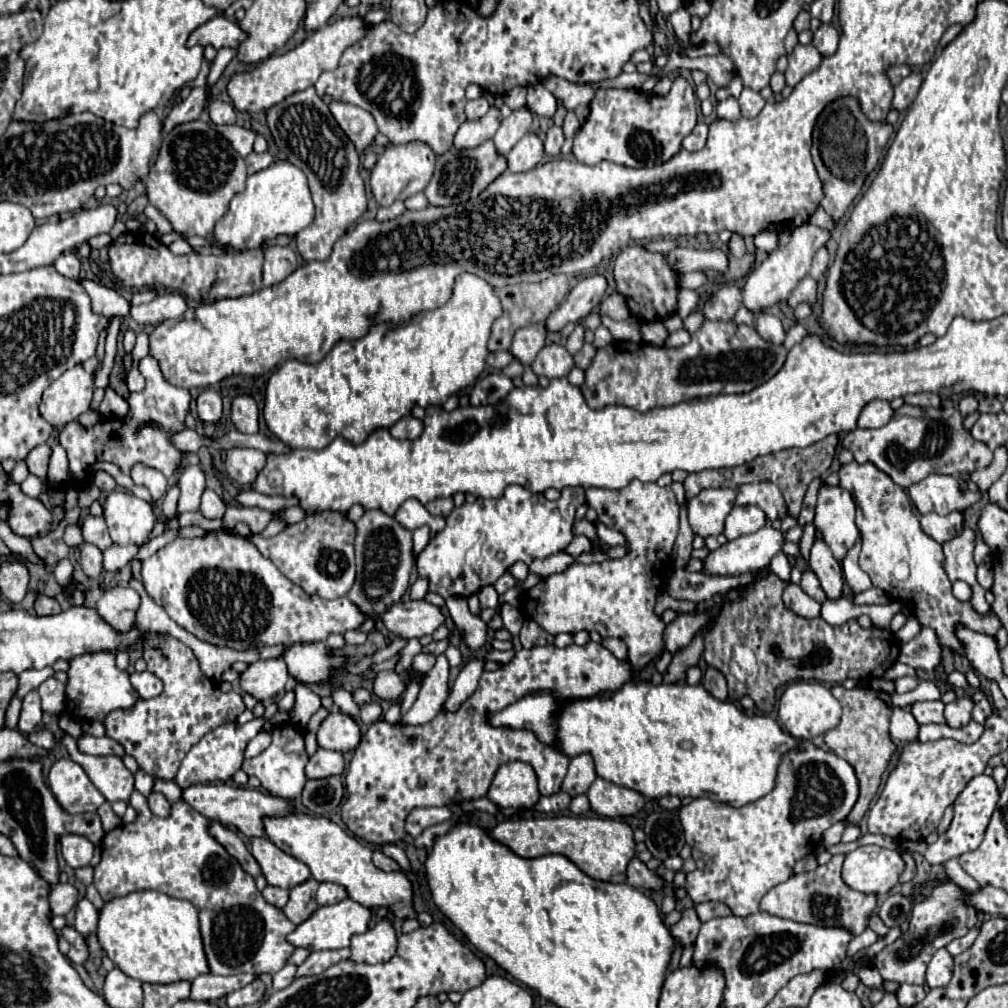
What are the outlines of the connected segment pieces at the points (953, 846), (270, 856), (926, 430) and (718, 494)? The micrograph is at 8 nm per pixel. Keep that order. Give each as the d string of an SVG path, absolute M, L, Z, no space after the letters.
M975 776L973 780L969 780L967 788L959 794L959 798L955 800L955 816L951 820L951 826L947 832L939 834L939 840L935 844L925 844L925 842L905 842L903 846L909 848L911 852L919 852L923 854L931 864L941 864L945 860L951 860L951 858L959 858L961 854L965 852L971 852L975 850L981 840L983 840L983 834L987 830L987 824L991 820L991 814L997 806L997 800L999 800L999 790L997 790L997 784L991 776Z
M251 838L251 854L259 862L263 876L271 886L291 890L311 878L305 862L285 854L269 838Z
M903 404L895 410L887 426L875 430L855 428L845 434L841 444L853 454L855 462L875 464L903 488L927 478L927 474L959 476L963 472L987 468L993 460L993 452L987 450L983 442L975 442L971 438L971 432L963 426L963 416L957 408L921 408Z
M733 488L701 490L689 502L689 524L693 532L703 538L721 534L725 518L735 506L735 494Z

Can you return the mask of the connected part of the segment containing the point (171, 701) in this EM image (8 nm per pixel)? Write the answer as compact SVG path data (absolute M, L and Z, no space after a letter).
M159 634L159 642L165 642L159 650L145 646L143 658L147 662L147 670L155 672L155 676L165 684L161 696L139 700L127 710L113 710L105 718L105 726L107 736L115 738L125 752L137 760L141 770L161 780L173 780L191 746L195 746L209 730L235 722L246 707L241 694L233 690L221 692L217 684L205 678L191 648L167 634Z

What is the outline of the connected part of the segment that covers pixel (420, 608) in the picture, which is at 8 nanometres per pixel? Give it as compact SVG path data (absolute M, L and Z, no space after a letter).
M425 600L419 602L397 602L377 616L385 624L385 628L403 638L421 638L425 634L433 634L439 624L445 622L441 610Z

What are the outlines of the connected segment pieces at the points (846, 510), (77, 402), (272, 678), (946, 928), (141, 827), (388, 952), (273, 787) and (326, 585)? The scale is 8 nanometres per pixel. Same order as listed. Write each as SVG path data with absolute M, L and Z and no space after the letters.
M821 486L815 526L823 534L833 556L841 562L859 538L859 530L855 526L855 500L851 494L839 486Z
M79 364L71 370L65 370L57 380L49 384L49 388L45 388L39 410L51 426L63 428L79 414L89 410L91 396L93 376Z
M275 658L265 662L253 662L241 674L241 688L259 702L265 702L279 696L279 692L285 688L287 676L289 674L283 660Z
M949 878L939 882L927 900L917 902L911 910L911 920L909 920L909 930L897 938L893 944L885 946L875 958L877 958L877 968L883 976L883 980L893 980L893 982L907 982L907 984L925 984L925 970L933 954L947 946L951 940L961 938L967 934L977 924L977 910L967 904L967 894L961 890L955 882Z
M137 790L131 794L129 804L137 810L137 820L131 824L121 824L113 828L101 840L101 862L95 866L95 874L93 874L93 884L101 894L101 898L109 902L111 898L127 896L131 892L141 892L141 890L155 890L175 898L185 898L199 908L201 936L203 936L209 968L213 974L279 972L295 950L295 946L291 946L285 940L287 934L295 930L295 924L279 908L263 900L261 892L255 886L253 876L245 874L239 862L209 834L211 820L203 818L197 810L187 806L187 802L173 804L171 816L159 818L151 814L147 806L147 798Z
M379 920L363 934L355 934L351 938L351 960L379 964L393 958L397 950L395 930L389 920Z
M275 726L275 730L271 732L271 746L261 752L259 756L245 760L243 762L243 770L249 776L257 776L261 786L271 794L271 796L281 796L281 798L301 798L301 790L307 782L305 778L305 764L309 760L309 756L305 754L305 744L303 744L303 736L293 728L293 726Z
M341 512L309 514L301 522L285 526L273 538L253 534L249 540L265 558L269 558L293 584L301 586L307 594L317 594L321 598L339 598L345 596L355 582L355 524Z

